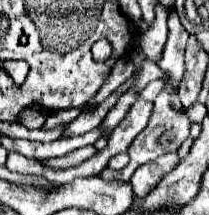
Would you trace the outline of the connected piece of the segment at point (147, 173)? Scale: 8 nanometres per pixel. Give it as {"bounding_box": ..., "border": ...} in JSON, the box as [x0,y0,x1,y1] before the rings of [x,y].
{"bounding_box":[130,153,180,199],"border":[[[166,153],[156,161],[144,163],[142,167],[138,167],[130,179],[135,196],[140,199],[146,197],[157,185],[158,179],[170,173],[170,169],[174,169],[178,161],[180,161],[178,153]]]}

